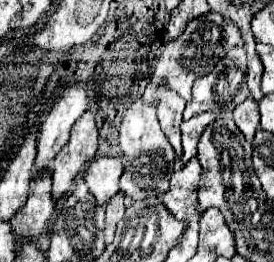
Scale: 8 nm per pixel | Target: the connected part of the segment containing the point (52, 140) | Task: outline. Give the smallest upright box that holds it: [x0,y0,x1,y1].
[35,86,87,172]

